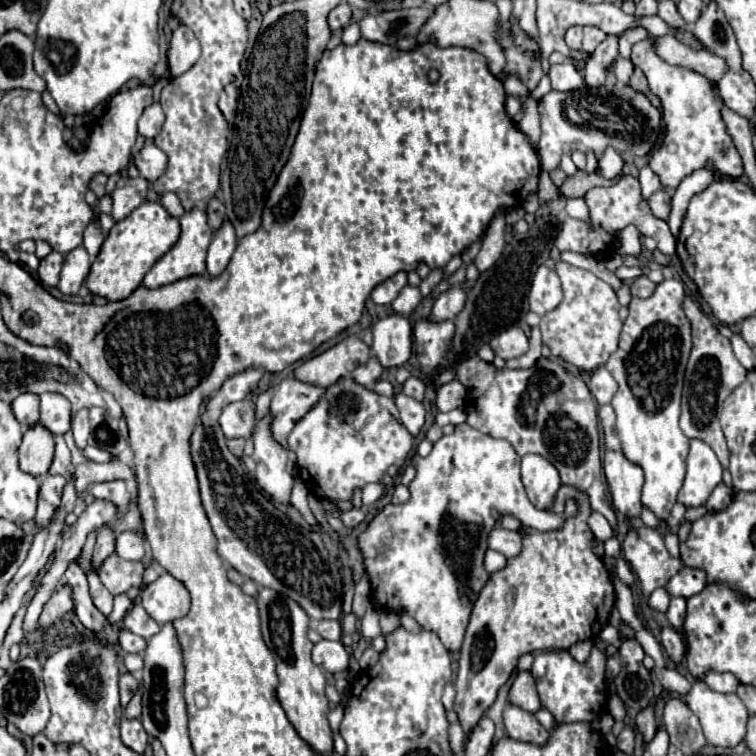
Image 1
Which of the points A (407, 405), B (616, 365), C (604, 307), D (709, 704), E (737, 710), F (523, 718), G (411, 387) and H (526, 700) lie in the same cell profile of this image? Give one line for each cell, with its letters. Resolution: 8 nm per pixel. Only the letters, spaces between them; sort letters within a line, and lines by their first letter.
A
B
C
D E
F
G
H

